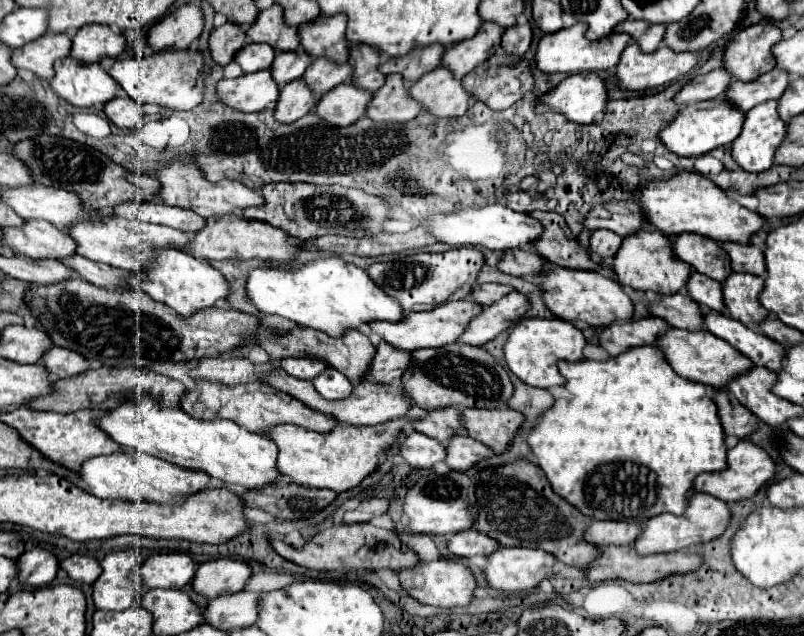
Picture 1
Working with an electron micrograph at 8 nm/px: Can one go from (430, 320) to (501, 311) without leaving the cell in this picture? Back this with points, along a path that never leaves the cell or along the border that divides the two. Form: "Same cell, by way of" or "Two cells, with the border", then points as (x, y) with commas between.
Two cells, with the border (458, 342), (459, 337), (462, 335), (462, 332), (465, 331), (467, 325), (469, 325), (470, 320), (482, 311), (482, 307)

